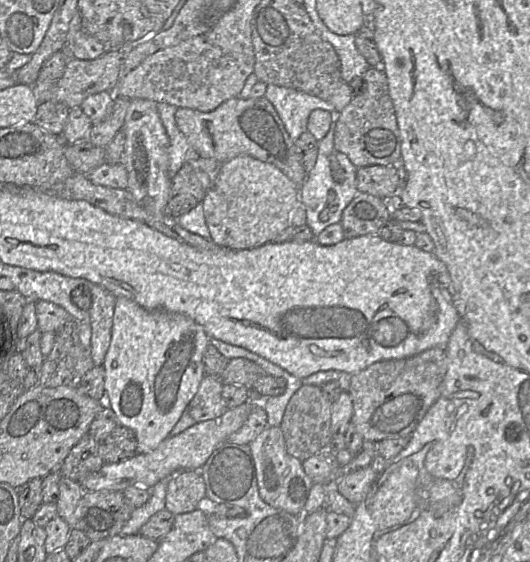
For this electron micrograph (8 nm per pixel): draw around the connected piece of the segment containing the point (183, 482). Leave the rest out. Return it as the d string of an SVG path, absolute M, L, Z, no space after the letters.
M184 470L168 479L165 508L173 515L194 511L206 496L199 471Z

